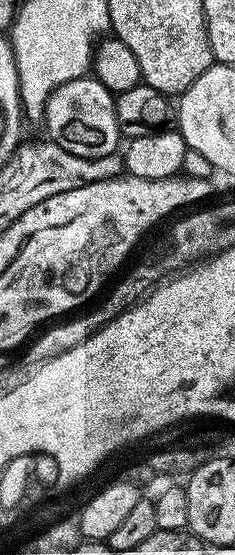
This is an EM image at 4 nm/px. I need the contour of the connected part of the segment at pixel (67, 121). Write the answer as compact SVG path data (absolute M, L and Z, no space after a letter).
M90 75L73 82L65 82L65 86L57 86L57 90L53 90L49 98L43 120L47 124L46 135L69 154L81 158L93 160L103 155L113 155L121 144L115 96L101 81Z

